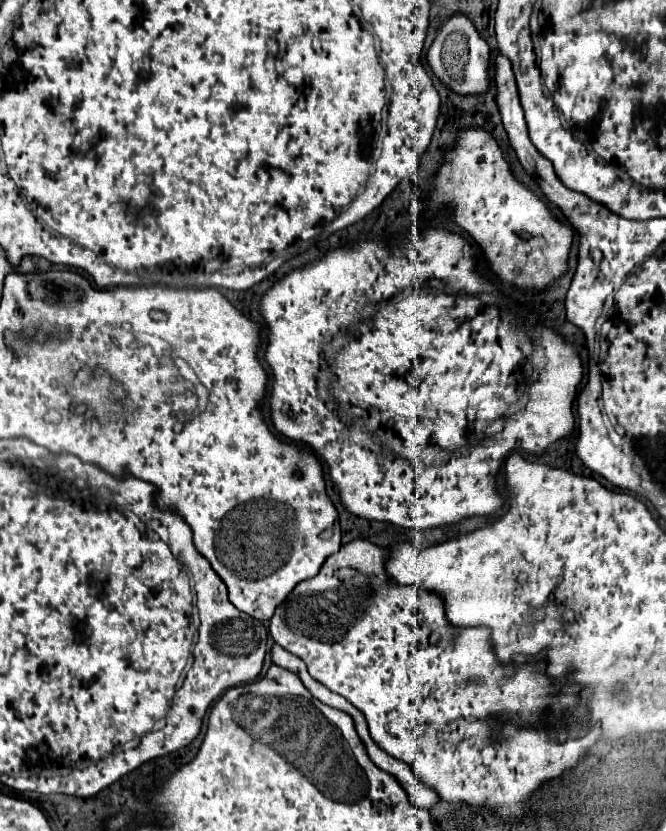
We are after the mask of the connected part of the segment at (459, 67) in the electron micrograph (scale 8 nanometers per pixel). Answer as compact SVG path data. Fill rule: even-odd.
M454 13L440 25L440 29L436 31L436 39L430 45L426 57L428 57L432 71L440 77L440 81L460 95L482 93L490 85L490 81L488 81L490 47L476 31L472 19L466 17L464 13Z

